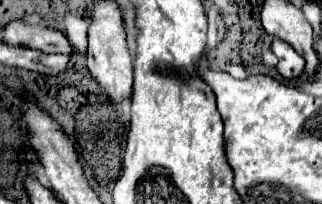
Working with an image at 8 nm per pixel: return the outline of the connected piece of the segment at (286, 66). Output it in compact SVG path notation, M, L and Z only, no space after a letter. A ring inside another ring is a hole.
M275 39L273 45L271 45L273 53L277 55L279 63L277 63L277 71L285 77L285 79L295 79L303 73L305 69L305 59L285 41L281 39Z

